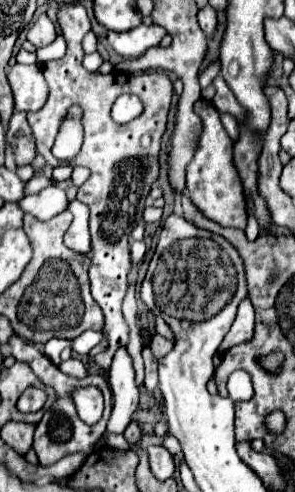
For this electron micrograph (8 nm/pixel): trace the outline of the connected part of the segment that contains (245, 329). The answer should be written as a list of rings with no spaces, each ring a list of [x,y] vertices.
[[[245,297],[241,303],[239,303],[239,309],[237,309],[237,317],[231,325],[231,331],[225,335],[221,347],[219,347],[219,353],[225,353],[229,351],[229,347],[237,345],[237,343],[245,343],[249,339],[253,339],[253,331],[255,331],[255,313],[253,313],[253,305],[249,301],[249,297]]]

